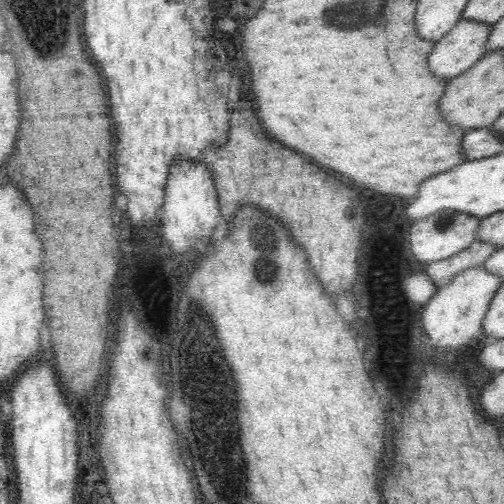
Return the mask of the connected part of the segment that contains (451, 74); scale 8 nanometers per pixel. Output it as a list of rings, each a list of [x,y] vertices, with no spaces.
[[[460,19],[454,28],[446,33],[446,36],[435,42],[433,52],[428,56],[431,73],[436,77],[450,80],[472,68],[486,54],[486,44],[492,32],[492,26],[493,24],[482,23],[482,21]]]

